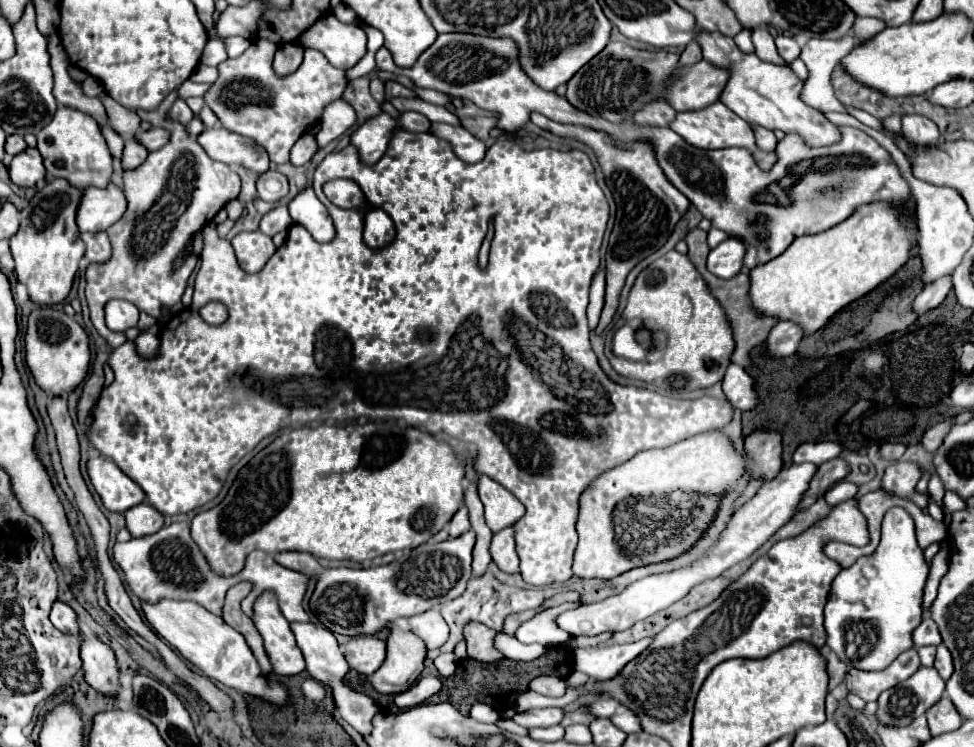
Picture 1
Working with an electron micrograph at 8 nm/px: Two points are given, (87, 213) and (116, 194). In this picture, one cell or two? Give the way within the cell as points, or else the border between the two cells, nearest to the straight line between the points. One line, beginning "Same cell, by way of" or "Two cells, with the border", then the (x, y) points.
Same cell, by way of (100, 207)

